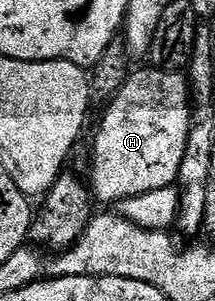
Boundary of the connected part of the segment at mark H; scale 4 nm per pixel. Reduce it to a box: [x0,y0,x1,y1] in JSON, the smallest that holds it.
[88,68,191,204]

